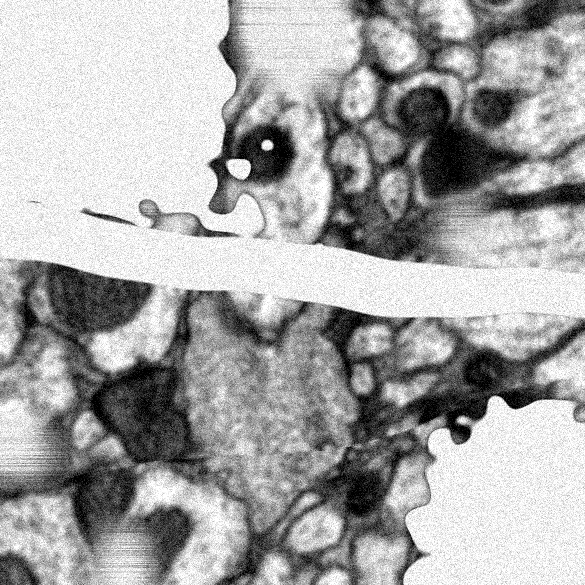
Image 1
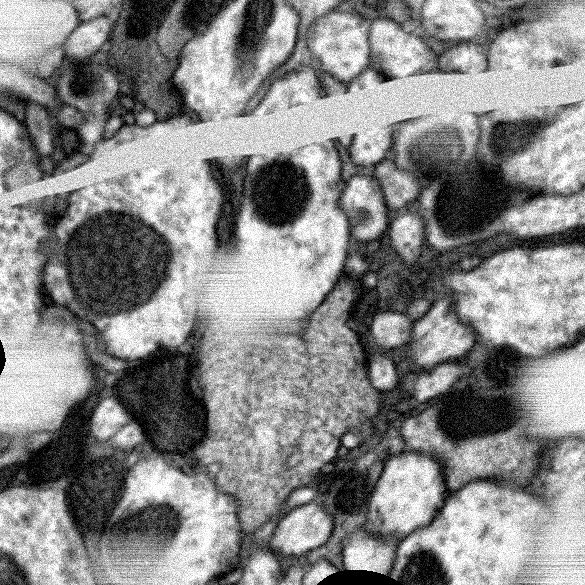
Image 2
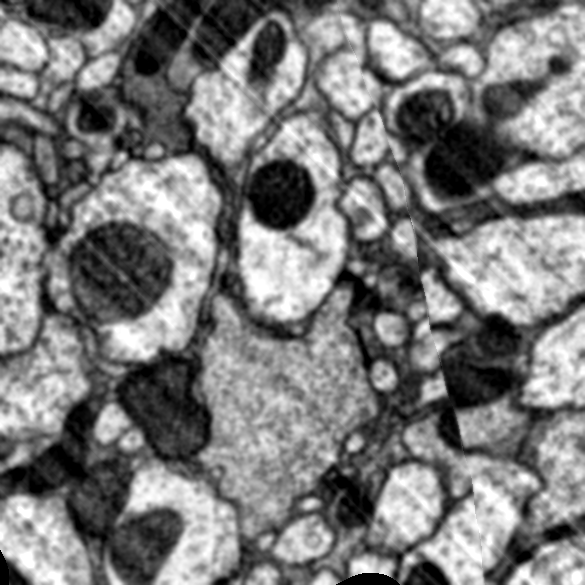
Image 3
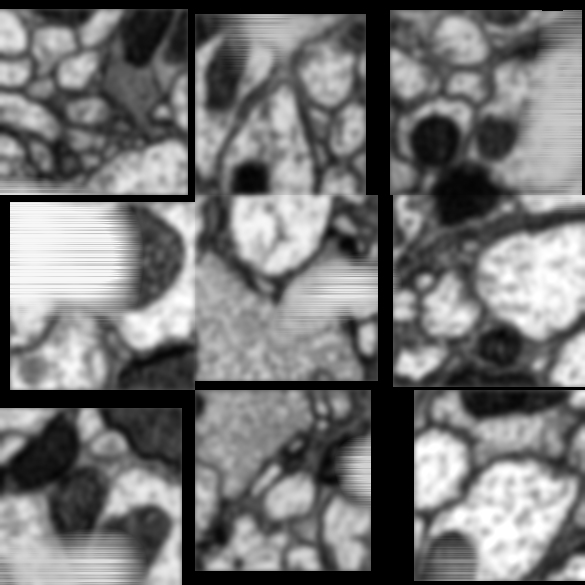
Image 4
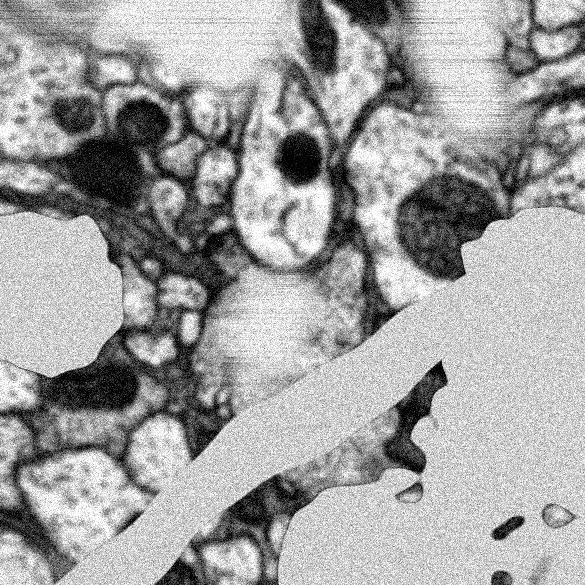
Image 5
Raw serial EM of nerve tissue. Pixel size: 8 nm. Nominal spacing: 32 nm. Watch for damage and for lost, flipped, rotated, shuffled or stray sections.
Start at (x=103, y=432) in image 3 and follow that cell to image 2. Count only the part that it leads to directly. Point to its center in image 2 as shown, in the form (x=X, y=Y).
(x=110, y=416)

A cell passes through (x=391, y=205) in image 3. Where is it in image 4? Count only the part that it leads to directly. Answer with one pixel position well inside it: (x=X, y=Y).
(x=400, y=178)

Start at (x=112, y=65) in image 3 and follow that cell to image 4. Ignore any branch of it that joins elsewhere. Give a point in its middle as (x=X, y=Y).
(x=74, y=73)

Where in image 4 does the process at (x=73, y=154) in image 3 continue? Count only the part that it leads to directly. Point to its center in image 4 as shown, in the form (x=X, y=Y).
(x=79, y=139)

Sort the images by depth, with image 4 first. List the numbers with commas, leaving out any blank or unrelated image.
4, 5, 1, 2, 3

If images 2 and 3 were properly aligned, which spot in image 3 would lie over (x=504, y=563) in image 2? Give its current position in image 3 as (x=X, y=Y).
(x=496, y=532)

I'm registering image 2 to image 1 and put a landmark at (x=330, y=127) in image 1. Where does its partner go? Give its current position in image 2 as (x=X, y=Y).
(x=345, y=169)

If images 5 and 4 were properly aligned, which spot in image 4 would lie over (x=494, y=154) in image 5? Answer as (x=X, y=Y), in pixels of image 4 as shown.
(x=65, y=186)

